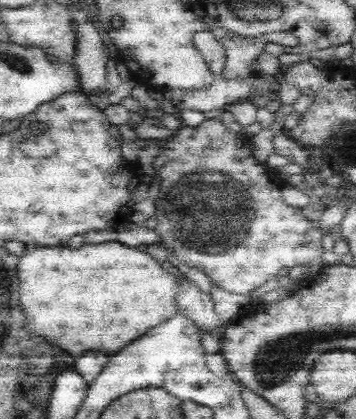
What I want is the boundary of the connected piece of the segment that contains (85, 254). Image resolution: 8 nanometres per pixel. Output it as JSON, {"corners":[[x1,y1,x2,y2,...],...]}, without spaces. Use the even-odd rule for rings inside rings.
{"corners":[[117,241,104,242,104,244,94,244,94,246,92,246,92,244,84,244,82,245,82,248,78,248,78,250,72,250,72,248,68,246,46,247,40,245,38,247,28,247,26,253,19,257,18,278,20,278,20,306,22,306,24,314,26,314,26,328,28,328,28,332,46,338,46,342,60,346,62,350,66,350,66,352,72,354,72,356,82,356,82,354,88,352,88,350,100,350,100,352,106,352,106,354,110,354,110,352,114,354,114,352,118,352,118,350,124,348,122,344,130,344,130,342,134,342,136,338,140,338,142,334,146,334,150,328,154,328,154,326,158,326,158,324,167,322,170,320,171,316,174,316,179,312,176,304,178,278,172,276,172,274,168,274,168,272,166,272,166,270,164,270,164,268,162,268,162,266,160,266,160,264,158,264,149,253,140,251,137,247,118,244],[110,320,112,320,112,324,116,324,114,320,118,320,118,328,120,328,120,330,100,330,100,328,104,328,106,322,108,322,108,326,110,326]]}

